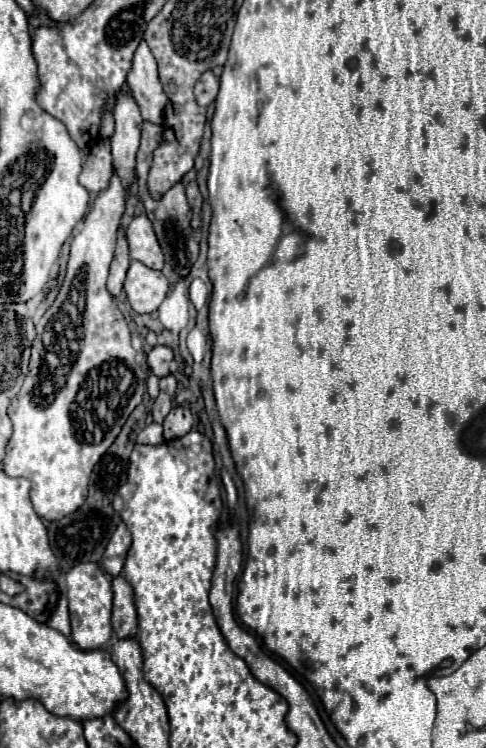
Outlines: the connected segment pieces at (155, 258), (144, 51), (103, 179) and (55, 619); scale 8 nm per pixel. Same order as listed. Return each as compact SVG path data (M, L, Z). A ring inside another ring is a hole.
M146 213L132 219L126 229L126 239L130 245L130 257L144 263L150 269L160 271L164 267L164 253L154 235L154 227Z
M142 41L140 47L134 53L132 69L128 75L128 87L140 107L142 119L150 123L162 123L162 111L166 107L166 95L162 91L162 85L158 81L158 69L156 59L148 45Z
M100 139L88 153L86 165L80 173L80 185L90 193L100 193L110 185L112 179L112 153L110 141Z
M60 595L58 605L56 605L56 609L54 609L54 613L46 625L60 631L66 637L70 637L70 613L68 613L68 601L64 595Z

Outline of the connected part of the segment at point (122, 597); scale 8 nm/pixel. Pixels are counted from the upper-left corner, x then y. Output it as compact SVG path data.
M124 577L112 579L114 591L114 609L112 609L112 627L118 639L136 637L138 631L138 615L132 601L132 587Z

